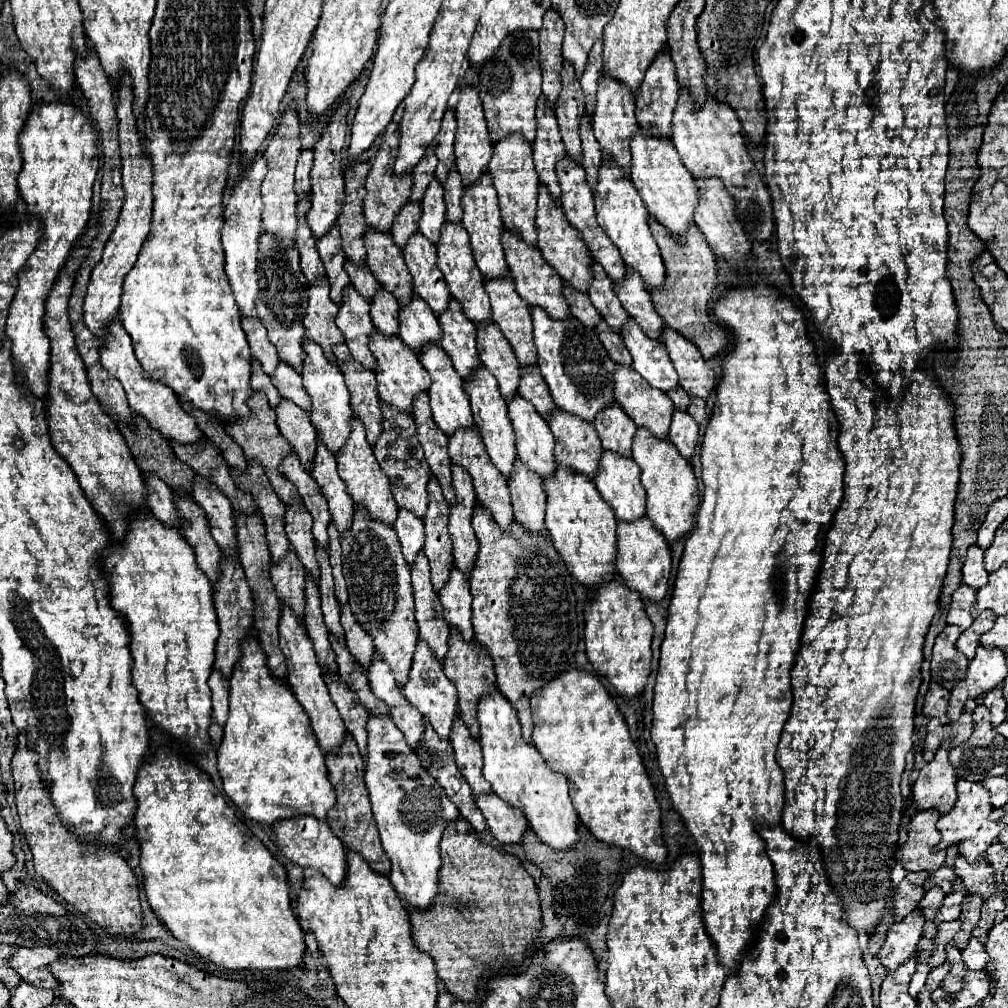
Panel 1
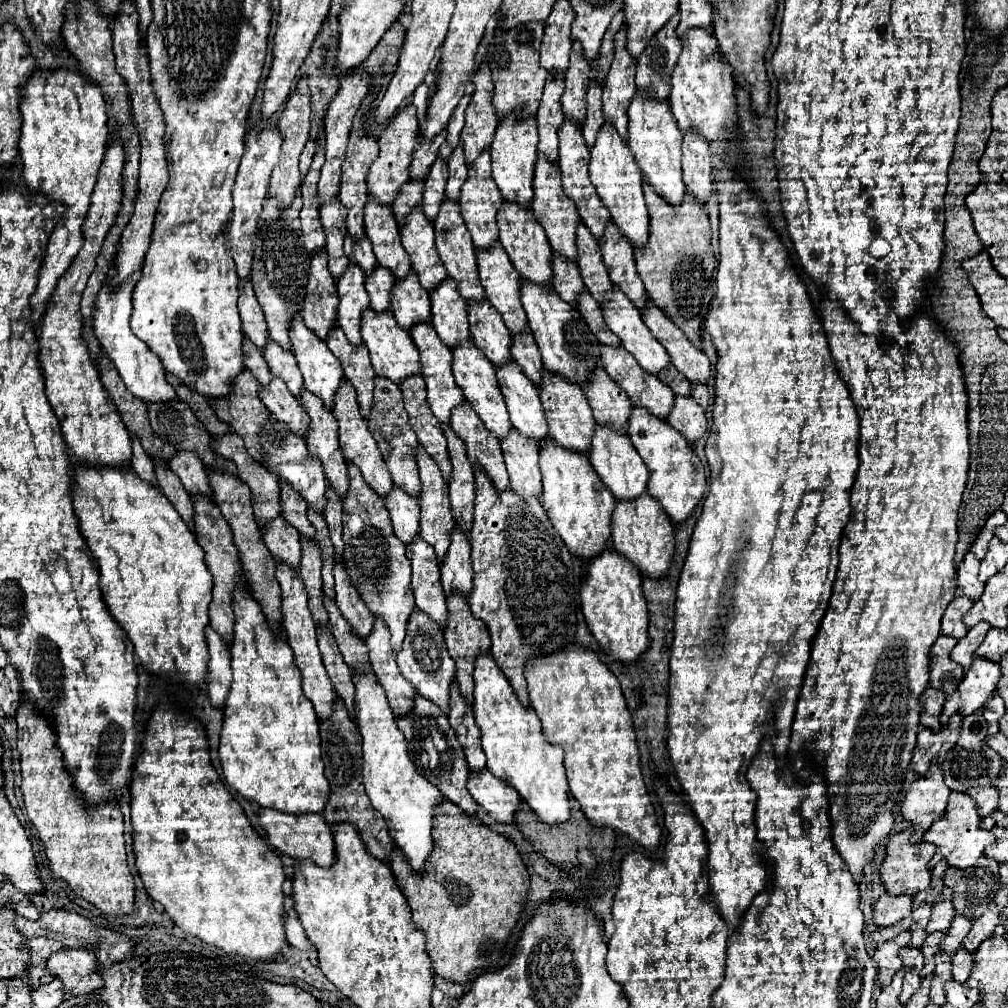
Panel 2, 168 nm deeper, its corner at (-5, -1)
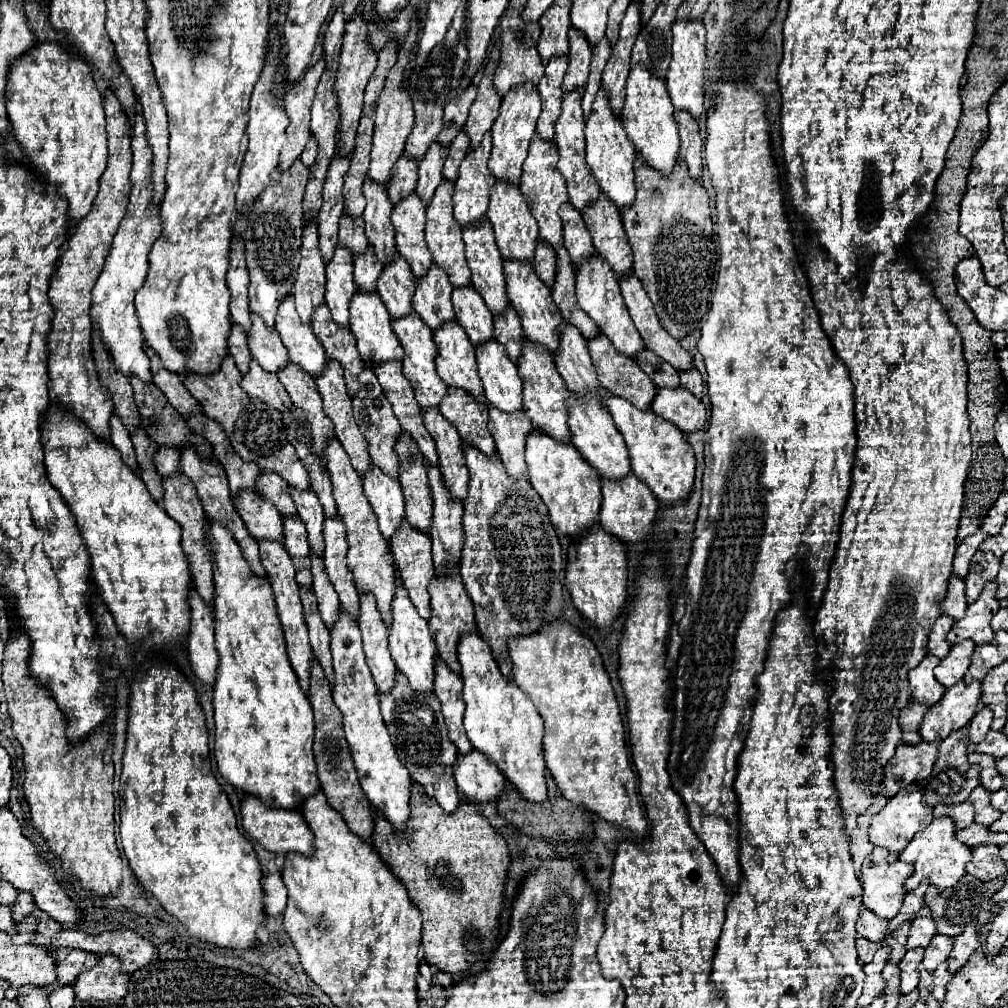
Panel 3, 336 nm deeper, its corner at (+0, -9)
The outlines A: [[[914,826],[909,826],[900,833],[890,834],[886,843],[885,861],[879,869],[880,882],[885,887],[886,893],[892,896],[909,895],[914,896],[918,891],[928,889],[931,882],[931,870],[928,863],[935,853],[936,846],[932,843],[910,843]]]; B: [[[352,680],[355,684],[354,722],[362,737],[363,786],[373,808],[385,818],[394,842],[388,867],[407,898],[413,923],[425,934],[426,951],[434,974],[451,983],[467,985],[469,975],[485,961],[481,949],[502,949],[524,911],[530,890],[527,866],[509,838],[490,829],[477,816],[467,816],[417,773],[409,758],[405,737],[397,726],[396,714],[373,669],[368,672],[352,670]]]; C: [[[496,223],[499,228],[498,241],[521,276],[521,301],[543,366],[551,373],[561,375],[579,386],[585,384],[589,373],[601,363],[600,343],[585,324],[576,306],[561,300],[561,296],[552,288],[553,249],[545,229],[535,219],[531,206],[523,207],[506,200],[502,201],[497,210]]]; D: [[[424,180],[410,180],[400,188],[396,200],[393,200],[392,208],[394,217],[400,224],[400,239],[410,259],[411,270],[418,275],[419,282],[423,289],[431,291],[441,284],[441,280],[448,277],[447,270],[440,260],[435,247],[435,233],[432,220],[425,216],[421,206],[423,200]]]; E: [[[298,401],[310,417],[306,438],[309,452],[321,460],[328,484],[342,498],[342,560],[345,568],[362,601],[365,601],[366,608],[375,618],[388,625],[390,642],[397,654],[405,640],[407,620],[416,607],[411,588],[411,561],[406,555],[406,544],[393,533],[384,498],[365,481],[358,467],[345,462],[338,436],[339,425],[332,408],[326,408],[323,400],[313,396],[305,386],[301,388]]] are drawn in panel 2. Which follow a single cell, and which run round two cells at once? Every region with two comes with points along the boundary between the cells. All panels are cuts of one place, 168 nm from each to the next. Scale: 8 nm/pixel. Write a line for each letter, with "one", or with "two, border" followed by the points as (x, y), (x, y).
A: one
B: two, border (443, 797), (433, 812), (433, 848), (423, 869), (419, 873), (415, 871), (394, 846)
C: two, border (521, 280), (537, 282), (551, 288)
D: two, border (420, 204), (417, 204), (404, 217), (402, 224)
E: two, border (348, 464), (346, 467), (348, 487), (341, 497)

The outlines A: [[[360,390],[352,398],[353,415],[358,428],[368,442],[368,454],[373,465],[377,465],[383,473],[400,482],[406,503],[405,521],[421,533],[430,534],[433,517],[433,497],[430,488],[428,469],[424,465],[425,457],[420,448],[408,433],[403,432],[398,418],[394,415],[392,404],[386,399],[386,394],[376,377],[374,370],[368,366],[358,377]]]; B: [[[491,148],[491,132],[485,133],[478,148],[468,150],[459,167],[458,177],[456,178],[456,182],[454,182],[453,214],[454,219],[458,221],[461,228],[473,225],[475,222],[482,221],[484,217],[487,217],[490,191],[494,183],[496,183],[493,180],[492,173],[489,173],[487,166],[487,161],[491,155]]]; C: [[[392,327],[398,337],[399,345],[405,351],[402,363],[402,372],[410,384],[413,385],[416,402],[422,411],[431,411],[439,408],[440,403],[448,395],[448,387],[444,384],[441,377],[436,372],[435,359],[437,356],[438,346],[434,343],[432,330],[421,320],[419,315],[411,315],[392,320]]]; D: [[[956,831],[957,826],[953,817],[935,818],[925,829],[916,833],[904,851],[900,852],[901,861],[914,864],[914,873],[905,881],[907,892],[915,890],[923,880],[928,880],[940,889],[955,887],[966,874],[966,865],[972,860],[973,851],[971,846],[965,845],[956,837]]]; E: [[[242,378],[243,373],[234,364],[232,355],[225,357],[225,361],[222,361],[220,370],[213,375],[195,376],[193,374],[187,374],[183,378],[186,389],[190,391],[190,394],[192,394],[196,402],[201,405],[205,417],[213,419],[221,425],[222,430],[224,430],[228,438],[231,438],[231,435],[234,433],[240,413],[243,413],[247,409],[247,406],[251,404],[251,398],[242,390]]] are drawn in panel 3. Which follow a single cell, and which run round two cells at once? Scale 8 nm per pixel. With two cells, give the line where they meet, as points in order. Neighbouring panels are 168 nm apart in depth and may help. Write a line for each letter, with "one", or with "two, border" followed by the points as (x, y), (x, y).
A: two, border (403, 432), (397, 438), (394, 445), (398, 458), (399, 479)
B: one
C: one
D: one
E: one

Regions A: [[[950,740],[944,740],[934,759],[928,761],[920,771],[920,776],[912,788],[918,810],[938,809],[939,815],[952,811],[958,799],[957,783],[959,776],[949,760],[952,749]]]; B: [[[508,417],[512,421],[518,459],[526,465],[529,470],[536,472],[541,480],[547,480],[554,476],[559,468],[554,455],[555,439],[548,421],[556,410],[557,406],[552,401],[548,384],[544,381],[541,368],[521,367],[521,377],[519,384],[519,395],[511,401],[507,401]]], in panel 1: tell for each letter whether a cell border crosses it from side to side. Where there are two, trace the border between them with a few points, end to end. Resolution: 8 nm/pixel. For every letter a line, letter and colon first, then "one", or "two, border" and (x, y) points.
A: one
B: two, border (519, 395), (527, 400), (547, 421)

